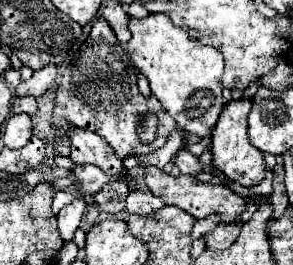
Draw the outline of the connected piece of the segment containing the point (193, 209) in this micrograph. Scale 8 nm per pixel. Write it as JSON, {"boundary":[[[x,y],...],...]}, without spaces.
{"boundary":[[[145,166],[147,170],[147,176],[145,176],[145,182],[149,186],[149,190],[159,196],[165,204],[173,204],[173,206],[179,206],[181,210],[185,210],[187,214],[191,214],[193,218],[201,220],[201,218],[207,218],[211,214],[217,214],[219,216],[219,224],[235,224],[235,222],[241,222],[241,214],[247,206],[247,198],[245,196],[239,196],[235,194],[233,190],[225,188],[223,184],[215,186],[215,184],[203,184],[199,180],[195,180],[193,176],[167,176],[161,168],[155,168],[155,166]]]}

